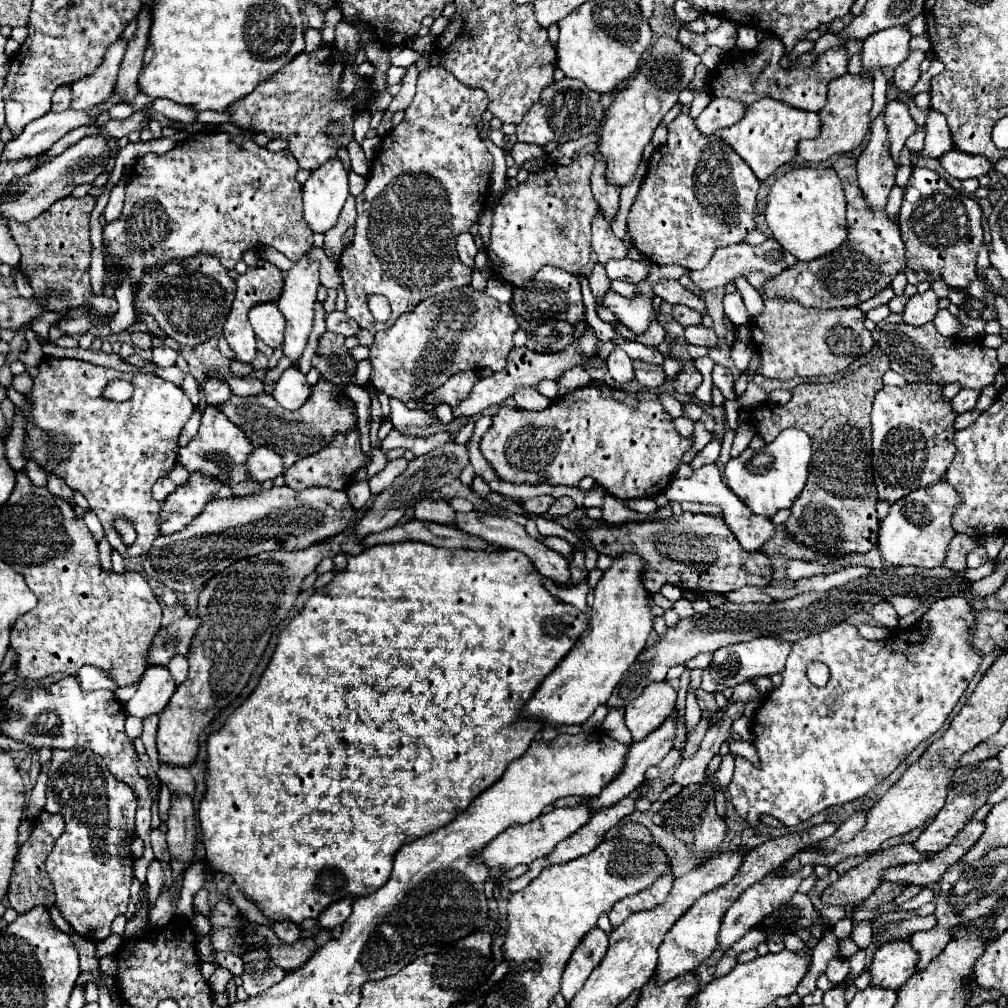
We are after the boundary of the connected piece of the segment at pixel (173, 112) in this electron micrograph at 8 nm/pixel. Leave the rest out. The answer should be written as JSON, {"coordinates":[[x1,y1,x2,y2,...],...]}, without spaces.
{"coordinates":[[156,99,152,103,154,111,156,113,162,113,170,119,176,119,176,121,184,121,184,123,192,123,196,121,198,117,198,111,194,107,186,107,186,105,178,105,178,103,170,103,170,101,164,101,164,99]]}

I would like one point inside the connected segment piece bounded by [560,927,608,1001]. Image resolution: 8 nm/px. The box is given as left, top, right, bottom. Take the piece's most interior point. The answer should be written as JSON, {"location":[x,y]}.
{"location":[587,956]}

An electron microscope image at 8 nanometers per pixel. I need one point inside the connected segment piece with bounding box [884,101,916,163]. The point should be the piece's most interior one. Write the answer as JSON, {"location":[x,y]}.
{"location":[899,122]}

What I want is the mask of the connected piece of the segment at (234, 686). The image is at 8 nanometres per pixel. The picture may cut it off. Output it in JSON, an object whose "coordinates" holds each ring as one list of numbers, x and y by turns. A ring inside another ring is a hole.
{"coordinates":[[412,519,408,523,398,523,382,533,368,535,362,543,358,543,354,529,338,533,326,541,314,543,304,549,304,559,294,557,294,569,288,569,278,561,262,561,260,557,246,557,234,561,228,569,214,575,198,595,198,611,200,627,192,639,192,647,188,653,190,673,188,679,182,681,166,709,160,713,158,725,158,757,162,763,178,763,188,767,198,753,198,737,202,729,216,717,220,709,224,709,250,679,264,647,266,659,274,647,278,627,288,617,292,609,304,577,316,569,316,565,324,557,334,557,336,553,360,553,368,547,380,543,398,543,398,541,422,541,436,547,468,547,468,549,496,549,496,545,486,543,474,535,466,535,456,527,446,527,440,523,418,521]]}

